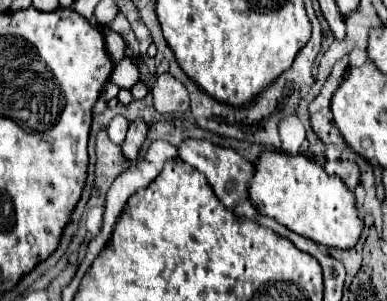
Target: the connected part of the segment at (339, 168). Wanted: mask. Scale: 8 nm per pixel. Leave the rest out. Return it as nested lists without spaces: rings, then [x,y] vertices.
[[[337,160],[337,162],[325,162],[325,170],[333,176],[339,176],[349,190],[355,190],[359,184],[359,166],[349,160]]]

